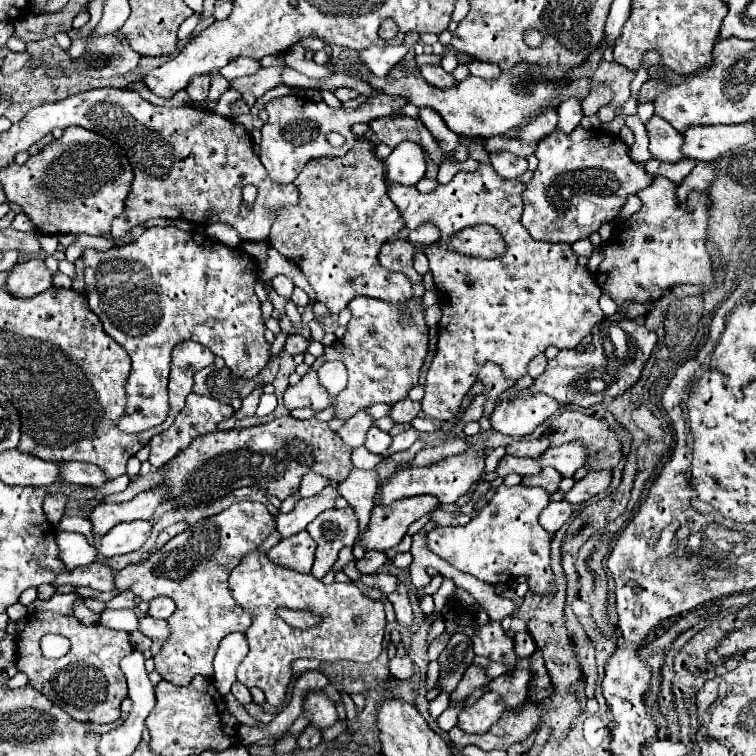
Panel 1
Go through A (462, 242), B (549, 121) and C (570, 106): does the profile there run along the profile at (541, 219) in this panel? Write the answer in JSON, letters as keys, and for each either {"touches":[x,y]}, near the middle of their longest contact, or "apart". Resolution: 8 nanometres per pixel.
{"A":"apart","B":{"touches":[547,135]},"C":{"touches":[565,131]}}

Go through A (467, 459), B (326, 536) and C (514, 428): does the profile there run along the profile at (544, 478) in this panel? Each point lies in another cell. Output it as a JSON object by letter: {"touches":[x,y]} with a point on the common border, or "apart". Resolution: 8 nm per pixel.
{"A":"apart","B":"apart","C":"apart"}

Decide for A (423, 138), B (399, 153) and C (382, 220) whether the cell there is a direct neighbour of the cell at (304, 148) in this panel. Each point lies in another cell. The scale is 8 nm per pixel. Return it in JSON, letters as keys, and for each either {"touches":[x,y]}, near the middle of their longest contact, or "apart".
{"A":{"touches":[383,116]},"B":"apart","C":{"touches":[325,157]}}

